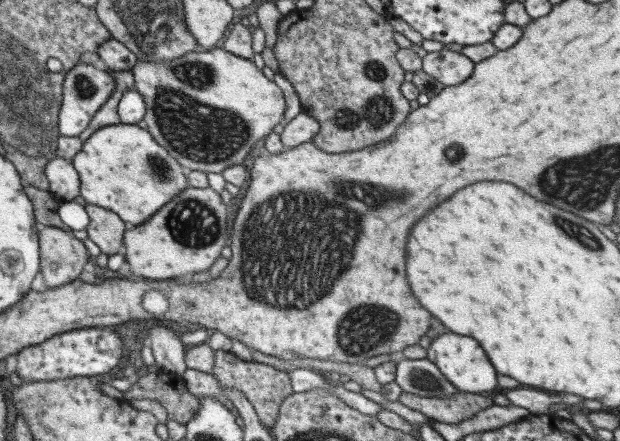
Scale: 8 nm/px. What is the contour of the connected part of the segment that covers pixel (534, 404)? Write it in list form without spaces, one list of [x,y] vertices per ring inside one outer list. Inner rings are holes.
[[[508,389],[502,390],[504,398],[511,405],[527,409],[530,414],[544,415],[548,413],[548,407],[556,403],[565,403],[566,405],[582,404],[582,397],[563,393],[544,393],[544,391],[536,391],[536,389]]]

